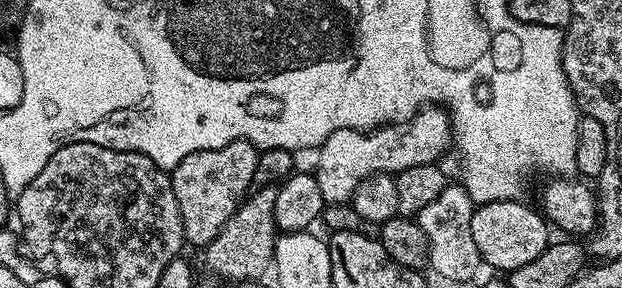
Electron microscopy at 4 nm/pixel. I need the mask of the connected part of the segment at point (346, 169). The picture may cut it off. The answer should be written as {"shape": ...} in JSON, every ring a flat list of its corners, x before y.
{"shape":[[428,106,419,109,416,116,401,124,384,124,383,127,366,132,355,128,342,128,317,149,319,157,315,160,313,175,317,178,317,187,321,190,324,205,350,205,357,186,370,176,397,174,409,170,409,166,425,166,436,163,446,148,452,147,451,118,442,107]]}

